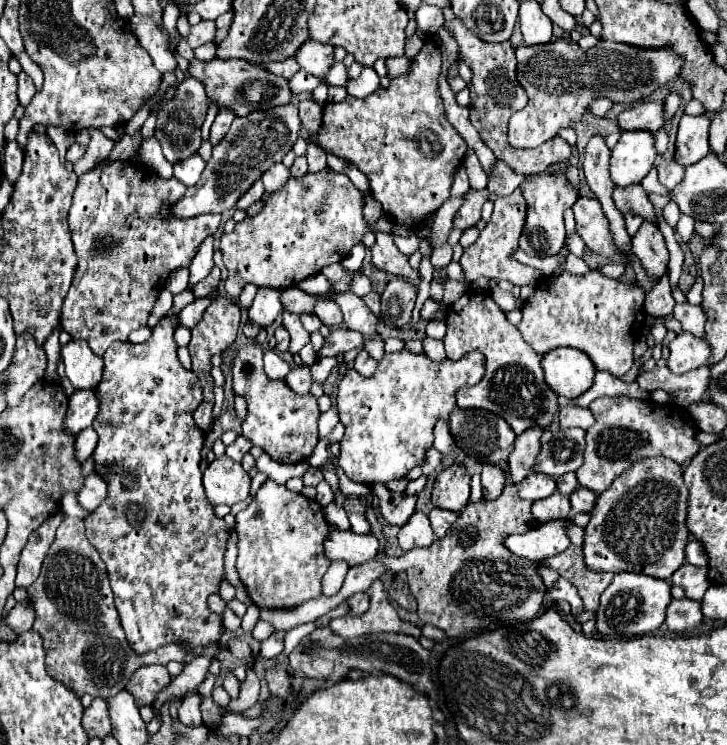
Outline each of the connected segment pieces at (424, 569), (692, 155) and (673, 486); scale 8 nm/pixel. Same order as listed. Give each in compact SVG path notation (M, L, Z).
M504 486L504 492L500 494L500 498L496 500L478 500L478 502L470 502L458 516L456 526L450 526L450 530L446 532L444 538L436 538L430 546L426 548L414 548L410 552L404 552L400 558L390 558L390 556L382 556L378 554L376 558L372 558L370 562L352 566L346 574L344 586L338 594L334 596L318 596L312 598L310 602L304 602L304 606L296 606L296 610L260 610L260 620L270 622L276 630L292 630L300 624L312 622L324 614L328 614L332 608L336 608L338 604L342 604L348 596L356 594L356 592L366 592L370 588L370 584L380 578L384 572L391 572L397 574L399 572L406 572L408 574L408 584L410 592L414 594L416 602L418 602L418 616L424 624L432 624L440 630L444 630L450 638L462 640L468 634L478 634L484 632L496 624L506 624L506 622L514 622L516 618L522 622L534 620L538 616L538 610L542 606L546 588L542 578L538 576L538 568L536 564L530 564L528 560L522 560L514 554L510 554L504 546L502 540L506 538L506 534L518 534L518 532L526 532L534 526L534 518L530 514L530 506L532 502L524 502L518 496L516 486Z
M684 114L678 124L678 136L676 136L676 152L674 160L682 166L692 166L694 162L702 160L708 152L708 126L710 118L706 114L702 116L688 116Z
M642 458L624 470L610 488L598 494L594 512L590 512L590 522L584 528L584 562L596 572L636 572L654 576L660 580L670 578L684 564L684 546L688 544L690 532L686 528L686 506L688 488L682 478L682 466L668 458Z

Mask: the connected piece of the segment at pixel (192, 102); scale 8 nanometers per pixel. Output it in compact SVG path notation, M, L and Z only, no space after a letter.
M186 78L178 86L176 94L166 104L162 104L162 108L158 110L154 136L158 138L158 142L162 146L162 154L170 164L182 162L182 158L190 158L190 154L198 152L198 148L202 144L200 126L206 118L206 110L208 110L208 98L206 98L202 82L198 82L196 78Z

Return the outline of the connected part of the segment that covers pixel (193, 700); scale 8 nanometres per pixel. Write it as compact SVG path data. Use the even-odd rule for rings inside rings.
M190 692L178 708L178 720L186 726L200 726L202 724L200 702L202 702L202 698L198 696L198 692Z

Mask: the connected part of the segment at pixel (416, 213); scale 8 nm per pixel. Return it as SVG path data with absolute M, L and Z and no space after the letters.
M426 34L424 46L412 58L406 76L394 78L388 88L378 88L364 100L346 96L342 102L324 104L320 144L334 156L342 156L354 162L358 170L366 174L372 198L382 204L384 214L390 216L396 224L404 224L408 228L416 228L448 200L454 172L462 164L468 150L466 142L460 138L456 128L446 118L438 90L440 72L442 72L442 54L436 44L436 36Z

